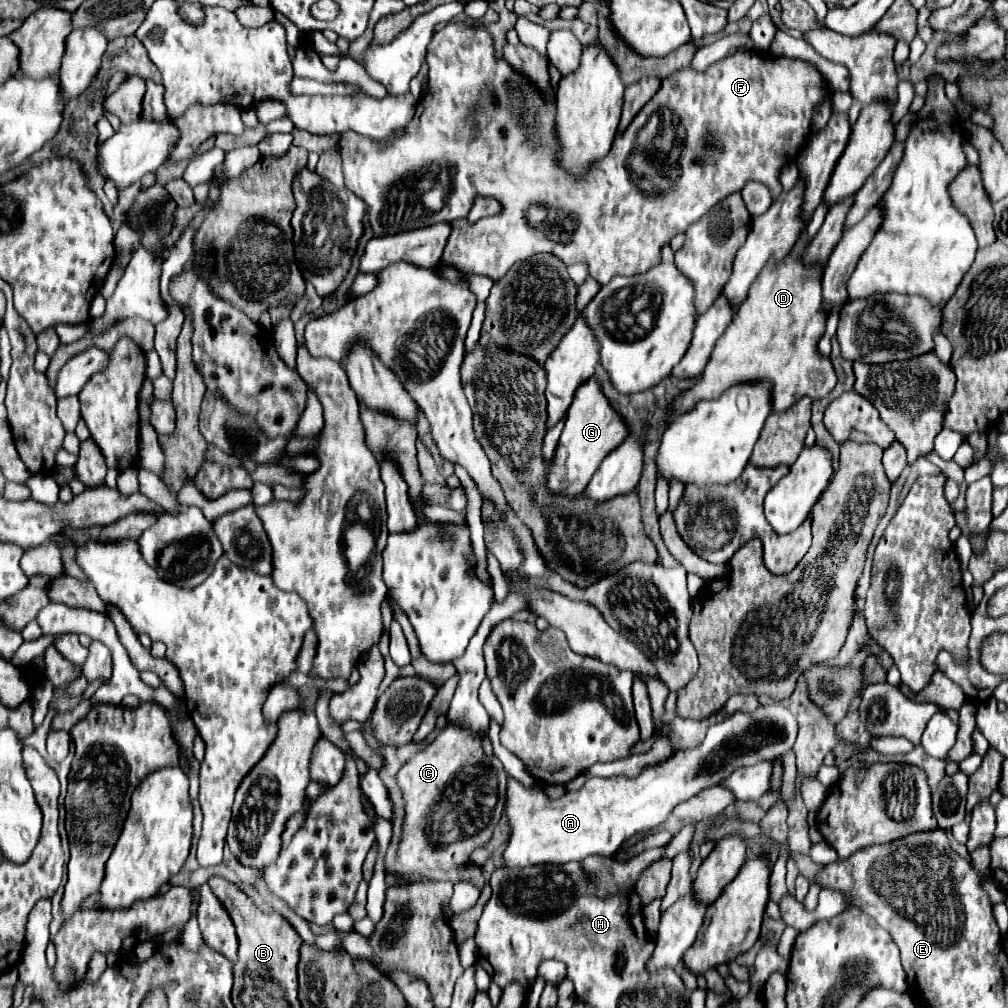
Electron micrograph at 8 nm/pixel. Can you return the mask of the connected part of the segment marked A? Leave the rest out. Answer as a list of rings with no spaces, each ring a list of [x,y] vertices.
[[[762,704],[754,712],[738,710],[724,722],[710,726],[700,746],[678,750],[668,760],[646,766],[636,778],[590,778],[582,790],[566,792],[558,800],[550,800],[542,788],[526,788],[508,778],[506,812],[512,832],[504,852],[506,864],[524,868],[584,860],[590,854],[614,856],[626,840],[664,824],[674,806],[700,790],[720,786],[738,768],[772,762],[786,754],[792,750],[796,736],[798,722],[786,708]]]

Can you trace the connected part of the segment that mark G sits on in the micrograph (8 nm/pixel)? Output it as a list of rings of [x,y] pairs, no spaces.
[[[590,376],[584,384],[578,386],[574,400],[568,408],[568,420],[548,472],[548,488],[554,494],[568,494],[568,496],[582,492],[588,486],[600,462],[606,458],[606,454],[616,446],[620,446],[628,434],[630,430],[624,418],[610,406],[598,378]]]

